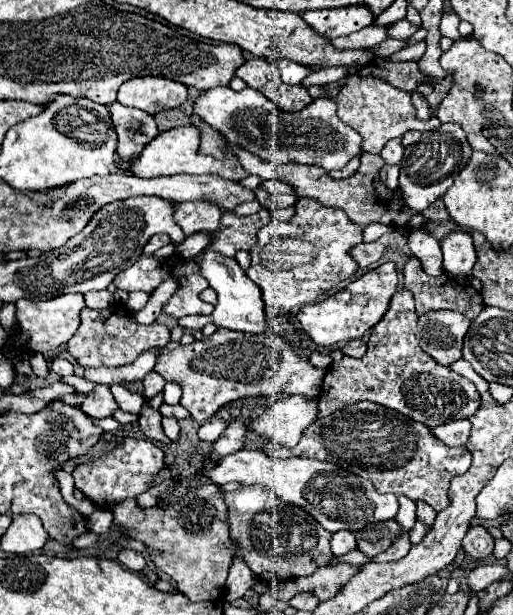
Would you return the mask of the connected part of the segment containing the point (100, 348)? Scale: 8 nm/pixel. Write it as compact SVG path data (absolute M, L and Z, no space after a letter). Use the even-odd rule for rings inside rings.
M113 303L105 311L89 309L85 307L81 311L81 327L75 333L75 337L67 343L69 353L85 367L85 369L97 369L97 367L123 367L131 365L135 357L151 347L161 347L169 343L169 329L159 323L151 325L137 325L131 319L131 311L125 305ZM83 329L89 329L83 333Z

